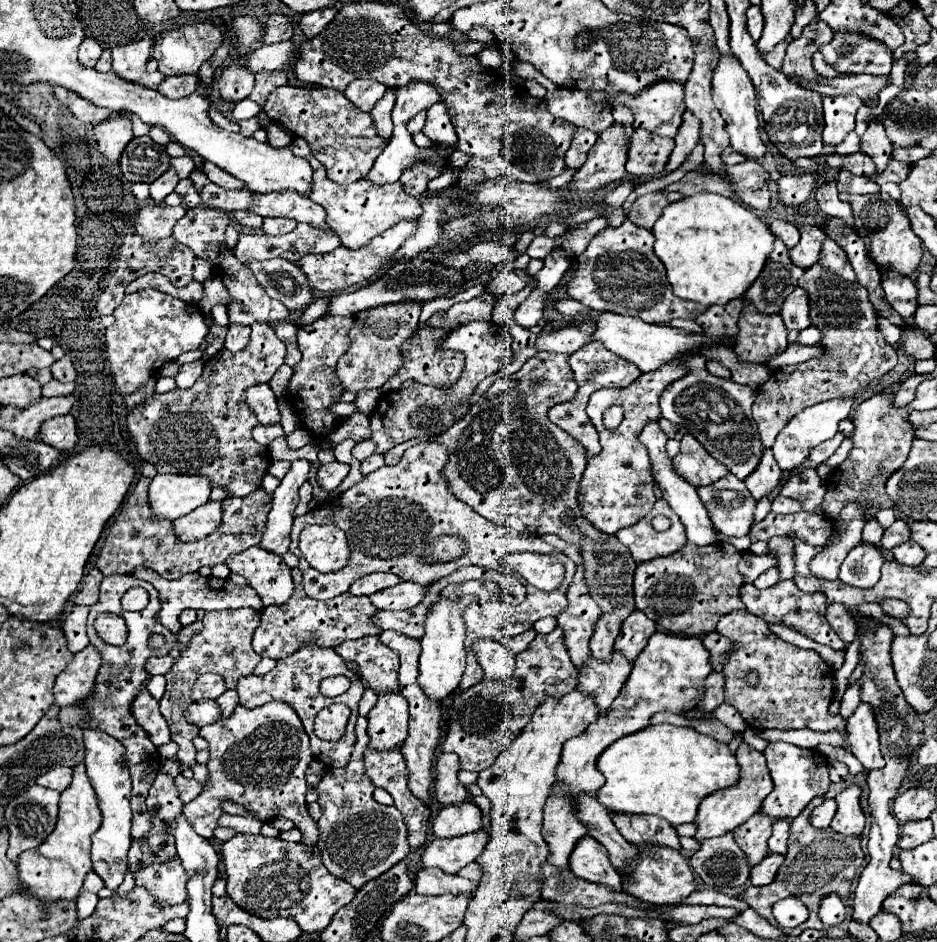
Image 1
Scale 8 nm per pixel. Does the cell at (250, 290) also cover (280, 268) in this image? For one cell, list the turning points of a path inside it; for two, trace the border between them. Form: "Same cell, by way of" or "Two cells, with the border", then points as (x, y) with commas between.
Two cells, with the border (243, 264), (243, 266), (252, 271), (258, 283), (266, 290), (266, 293), (272, 299), (277, 299), (277, 302), (285, 305), (293, 314)

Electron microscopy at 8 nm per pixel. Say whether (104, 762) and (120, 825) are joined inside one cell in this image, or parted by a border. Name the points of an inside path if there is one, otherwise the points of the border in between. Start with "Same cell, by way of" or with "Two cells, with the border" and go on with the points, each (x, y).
Same cell, by way of (113, 794)

